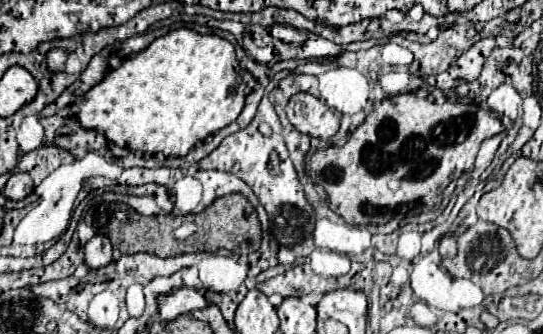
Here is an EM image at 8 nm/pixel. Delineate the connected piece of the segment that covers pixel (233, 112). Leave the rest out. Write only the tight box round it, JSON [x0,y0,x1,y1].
[77,28,249,156]

